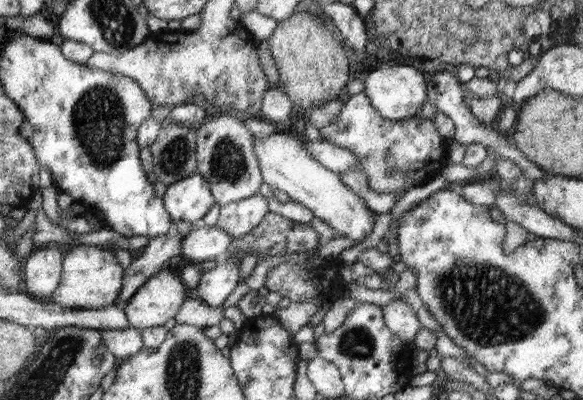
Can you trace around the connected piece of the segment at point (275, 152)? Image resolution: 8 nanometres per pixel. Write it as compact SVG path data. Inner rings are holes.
M271 134L269 138L256 139L255 154L259 155L259 163L262 167L264 182L272 188L282 190L289 196L290 201L298 202L302 206L309 208L316 218L321 218L332 230L336 236L350 238L350 240L362 241L372 232L375 220L372 219L373 212L366 205L366 201L354 193L348 185L342 183L340 174L336 174L327 168L324 168L314 157L308 155L306 142L302 136L292 136L292 134Z

